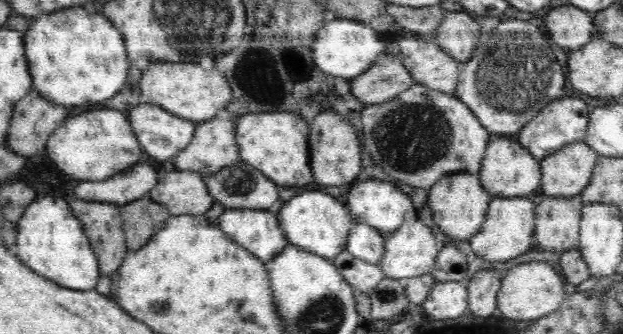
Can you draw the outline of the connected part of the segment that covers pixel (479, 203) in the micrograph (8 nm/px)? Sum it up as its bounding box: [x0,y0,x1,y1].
[427,174,493,240]

